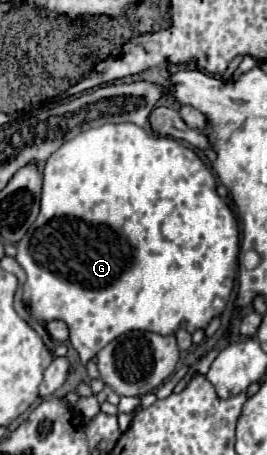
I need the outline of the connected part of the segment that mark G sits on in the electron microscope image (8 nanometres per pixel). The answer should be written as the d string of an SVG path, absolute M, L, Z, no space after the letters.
M122 122L122 124L104 124L100 128L80 132L72 140L64 142L46 160L46 168L42 172L40 214L34 226L30 228L30 232L26 232L26 236L16 244L16 248L18 248L16 260L26 272L26 284L22 286L22 290L24 290L24 298L30 302L30 314L42 322L64 320L70 328L70 342L78 350L82 362L86 364L108 342L116 340L118 336L130 330L150 330L166 336L166 334L176 334L180 328L186 328L188 332L194 332L196 328L206 328L214 316L222 314L222 310L230 300L234 280L236 280L236 270L238 270L240 234L238 234L238 224L232 210L216 194L216 180L210 168L204 166L204 162L198 158L198 154L192 148L184 146L176 138L156 136L136 124Z

